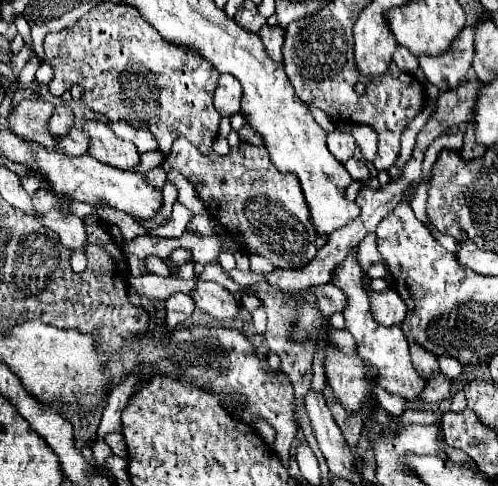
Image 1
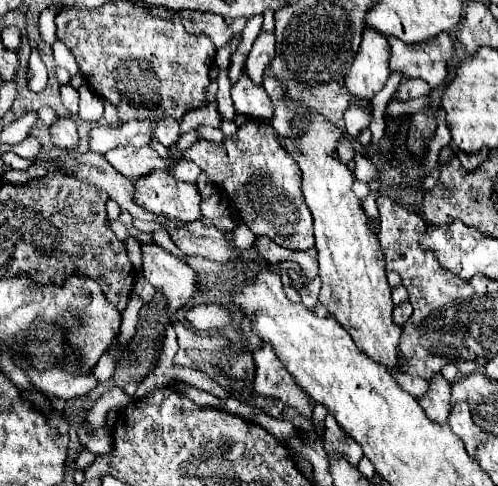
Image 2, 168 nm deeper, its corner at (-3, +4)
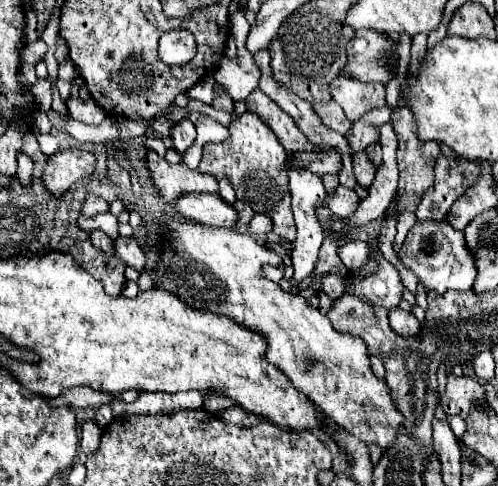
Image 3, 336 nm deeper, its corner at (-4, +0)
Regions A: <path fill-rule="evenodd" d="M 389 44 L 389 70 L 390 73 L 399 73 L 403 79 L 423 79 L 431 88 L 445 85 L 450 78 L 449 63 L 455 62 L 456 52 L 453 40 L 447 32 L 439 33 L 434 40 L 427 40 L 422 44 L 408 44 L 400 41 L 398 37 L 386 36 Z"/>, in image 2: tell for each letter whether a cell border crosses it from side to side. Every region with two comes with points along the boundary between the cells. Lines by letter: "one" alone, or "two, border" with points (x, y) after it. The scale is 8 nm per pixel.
A: one

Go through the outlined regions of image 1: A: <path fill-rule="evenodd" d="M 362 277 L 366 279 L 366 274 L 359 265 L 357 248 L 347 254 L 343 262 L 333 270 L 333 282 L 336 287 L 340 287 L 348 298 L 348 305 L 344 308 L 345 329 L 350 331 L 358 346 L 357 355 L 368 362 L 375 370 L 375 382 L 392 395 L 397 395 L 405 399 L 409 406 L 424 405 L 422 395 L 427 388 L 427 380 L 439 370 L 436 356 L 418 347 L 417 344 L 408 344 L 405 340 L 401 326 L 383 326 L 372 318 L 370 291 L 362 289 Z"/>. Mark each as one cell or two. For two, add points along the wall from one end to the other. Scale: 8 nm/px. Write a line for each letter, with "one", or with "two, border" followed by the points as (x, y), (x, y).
A: two, border (409, 344), (408, 351), (412, 366), (422, 377), (427, 379)

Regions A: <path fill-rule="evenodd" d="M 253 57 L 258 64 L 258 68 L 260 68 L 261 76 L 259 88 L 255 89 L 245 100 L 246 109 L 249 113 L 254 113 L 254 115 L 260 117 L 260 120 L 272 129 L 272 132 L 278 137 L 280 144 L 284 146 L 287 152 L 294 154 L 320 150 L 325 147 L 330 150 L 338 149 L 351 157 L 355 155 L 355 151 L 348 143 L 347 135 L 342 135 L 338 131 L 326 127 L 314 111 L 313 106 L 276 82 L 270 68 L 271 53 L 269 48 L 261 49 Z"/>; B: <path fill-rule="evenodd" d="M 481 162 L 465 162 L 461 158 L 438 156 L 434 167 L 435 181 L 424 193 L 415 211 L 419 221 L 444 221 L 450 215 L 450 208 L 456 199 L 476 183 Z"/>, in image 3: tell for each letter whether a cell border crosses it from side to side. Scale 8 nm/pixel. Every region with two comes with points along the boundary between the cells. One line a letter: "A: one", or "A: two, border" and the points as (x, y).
A: two, border (259, 88), (291, 117), (297, 128), (315, 149)
B: one

